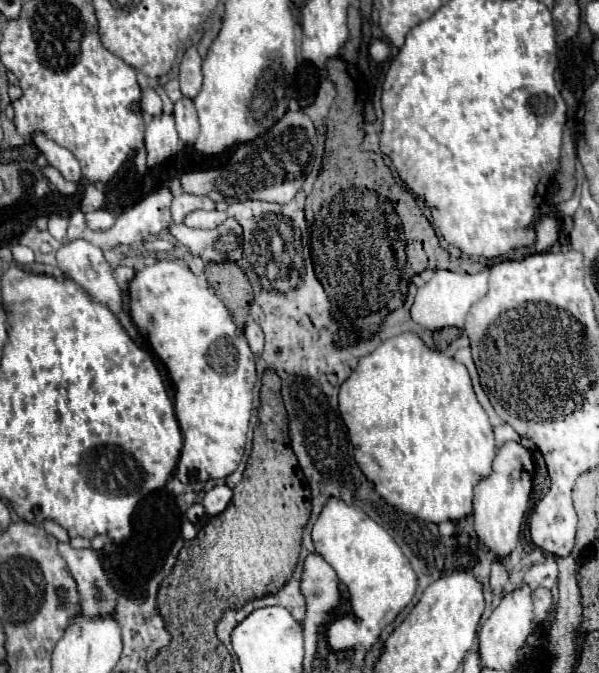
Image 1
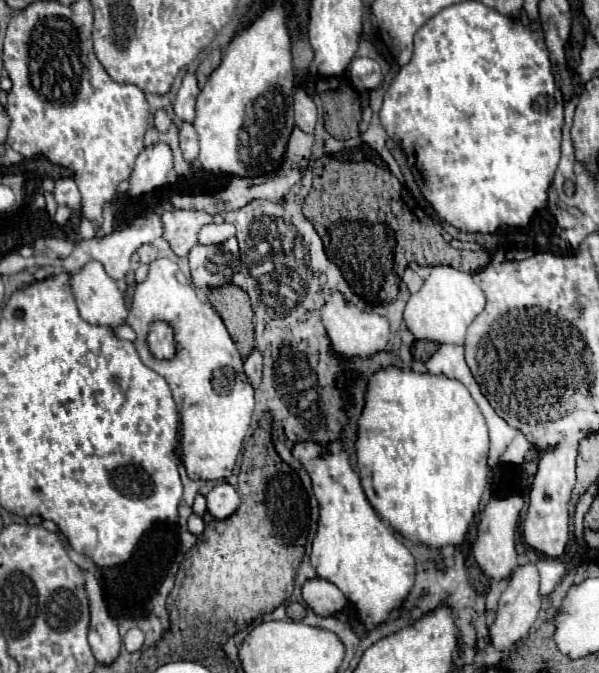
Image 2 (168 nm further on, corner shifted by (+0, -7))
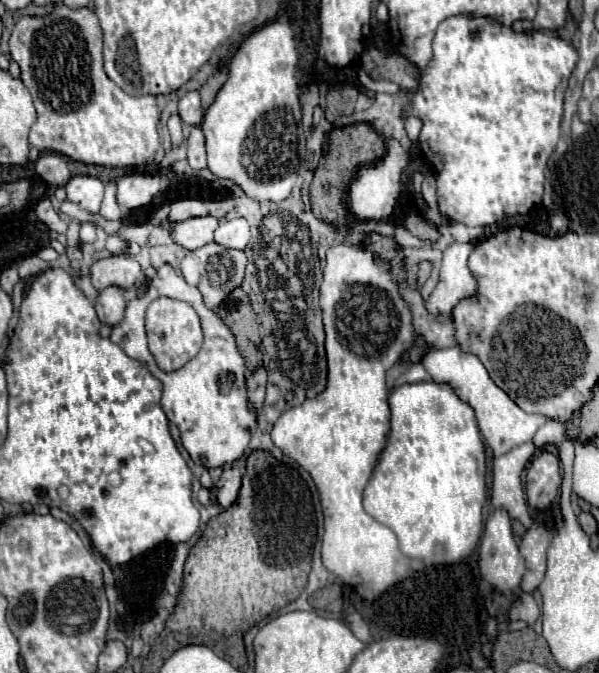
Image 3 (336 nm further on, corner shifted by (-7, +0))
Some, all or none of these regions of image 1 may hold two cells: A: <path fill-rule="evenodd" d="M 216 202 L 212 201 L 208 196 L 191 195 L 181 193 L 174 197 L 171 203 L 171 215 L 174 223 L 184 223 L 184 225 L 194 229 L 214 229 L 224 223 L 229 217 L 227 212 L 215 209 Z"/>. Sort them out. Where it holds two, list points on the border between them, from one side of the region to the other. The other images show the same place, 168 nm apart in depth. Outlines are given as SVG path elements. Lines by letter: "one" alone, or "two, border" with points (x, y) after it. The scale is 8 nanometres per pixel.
A: two, border (214, 209), (192, 210), (183, 217), (183, 221)

